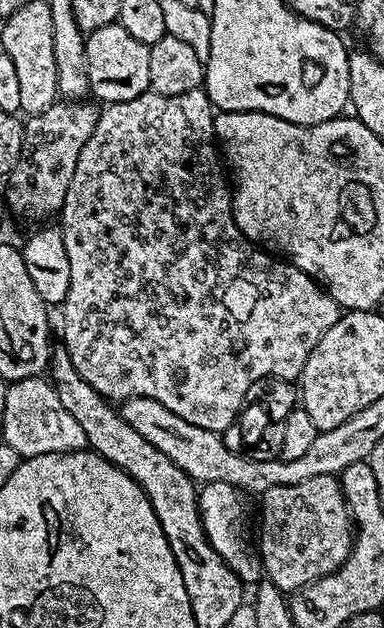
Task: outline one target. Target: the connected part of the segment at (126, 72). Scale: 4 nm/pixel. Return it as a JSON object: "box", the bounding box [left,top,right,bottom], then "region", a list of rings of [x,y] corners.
{"box":[85,22,151,104],"region":[[[112,22],[103,28],[88,31],[85,47],[87,48],[89,94],[98,103],[108,104],[135,100],[135,96],[149,90],[151,80],[149,47],[144,46],[139,40],[135,40],[135,36],[131,36],[131,32],[127,32],[127,28],[123,28],[117,22]]]}

